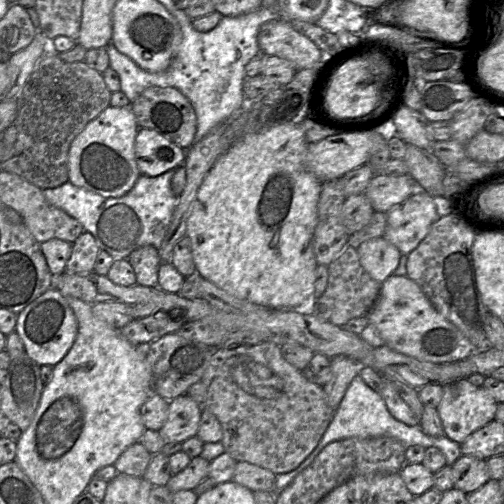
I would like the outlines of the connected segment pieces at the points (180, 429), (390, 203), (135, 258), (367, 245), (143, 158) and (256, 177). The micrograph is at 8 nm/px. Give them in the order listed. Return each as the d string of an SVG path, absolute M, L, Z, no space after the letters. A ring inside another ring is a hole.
M186 393L169 401L168 417L161 429L166 441L183 443L197 435L202 408Z
M375 174L363 192L375 212L388 212L403 203L418 190L410 175L387 176Z
M150 245L140 247L134 250L127 260L134 270L137 285L146 287L157 285L161 259L155 247Z
M385 237L372 238L362 242L357 252L363 269L381 284L399 265L401 252Z
M139 128L135 138L135 161L141 175L156 177L182 166L186 151L156 130Z
M279 124L246 134L216 160L197 191L186 223L185 236L189 238L193 262L199 276L233 297L266 308L303 310L312 300L316 300L313 299L313 292L318 264L313 249L313 236L318 223L318 202L323 182L307 167L308 147L300 124Z

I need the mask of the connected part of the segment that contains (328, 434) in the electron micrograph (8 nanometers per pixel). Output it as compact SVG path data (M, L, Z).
M357 375L349 384L342 401L334 412L332 421L315 449L296 469L287 473L276 475L275 493L278 493L286 488L301 471L313 462L316 456L327 444L346 438L372 438L381 436L395 438L402 442L406 448L412 445L421 445L426 449L430 447L437 447L444 453L447 465L453 465L462 455L460 448L461 444L452 441L444 434L441 436L430 436L423 432L420 425L408 426L394 418L388 411L382 396L371 389L363 381L363 379Z

